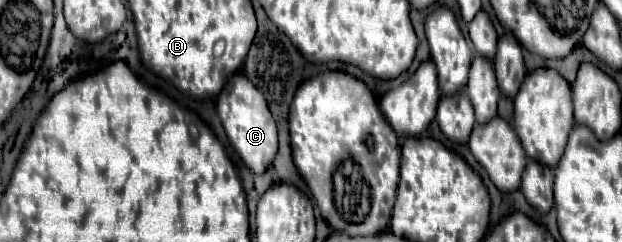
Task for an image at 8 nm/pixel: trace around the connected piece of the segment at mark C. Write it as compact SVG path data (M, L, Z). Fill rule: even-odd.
M235 73L219 93L217 113L233 149L239 153L245 165L253 173L263 173L277 153L277 125L269 113L269 105L265 105L265 97L261 97L261 91L243 73Z

